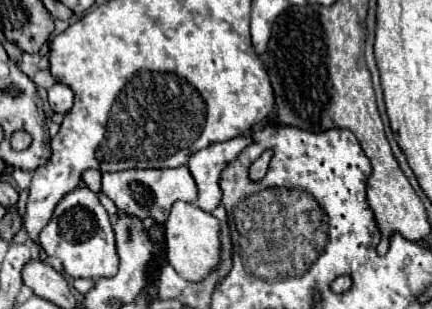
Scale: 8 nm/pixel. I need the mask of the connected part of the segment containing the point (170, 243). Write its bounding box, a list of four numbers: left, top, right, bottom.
[165,202,221,282]

